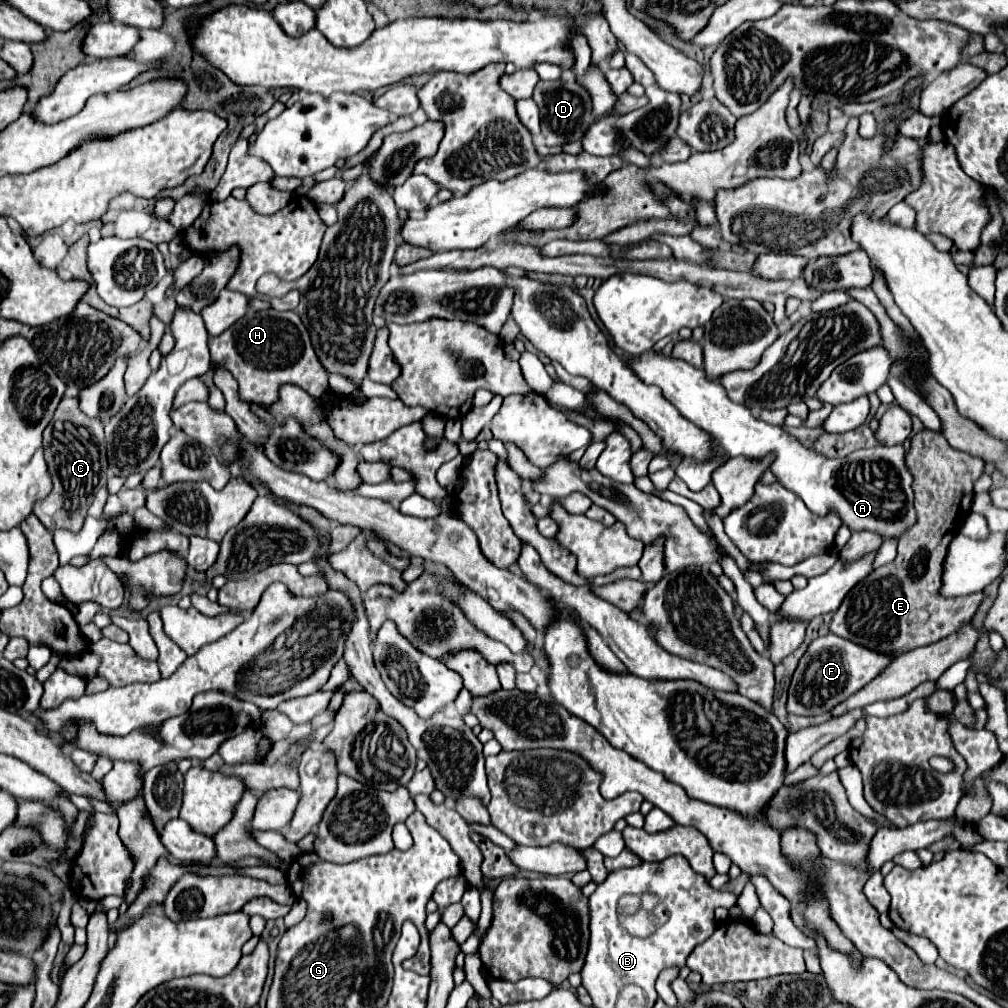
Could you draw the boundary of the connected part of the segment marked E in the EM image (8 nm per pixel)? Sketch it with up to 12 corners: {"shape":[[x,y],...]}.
{"shape":[[911,438],[917,522],[849,590],[833,634],[907,652],[953,634],[984,591],[939,596],[981,458]]}

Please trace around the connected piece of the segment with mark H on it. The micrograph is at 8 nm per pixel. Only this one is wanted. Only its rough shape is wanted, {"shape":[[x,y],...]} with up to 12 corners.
{"shape":[[249,310],[209,338],[247,404],[281,384],[329,400],[297,312]]}

